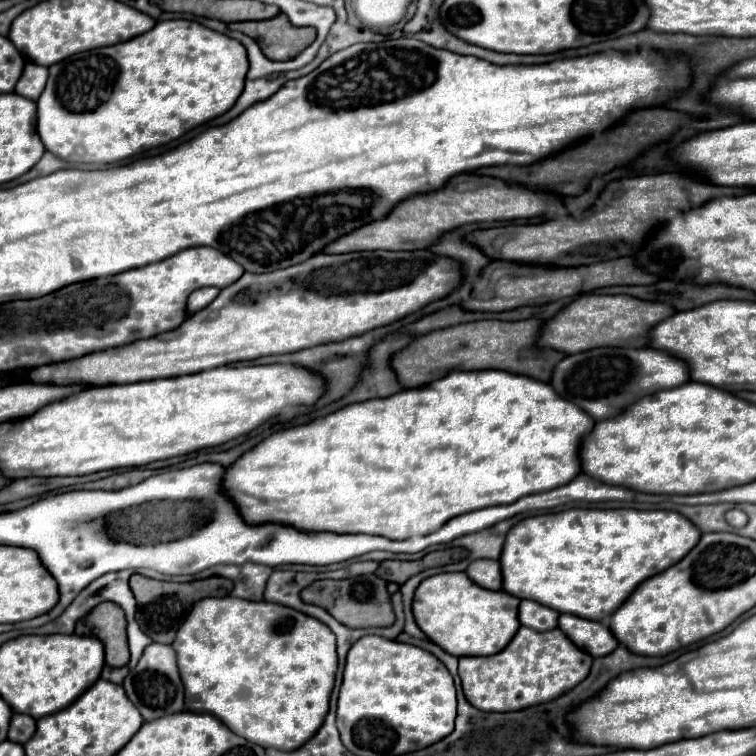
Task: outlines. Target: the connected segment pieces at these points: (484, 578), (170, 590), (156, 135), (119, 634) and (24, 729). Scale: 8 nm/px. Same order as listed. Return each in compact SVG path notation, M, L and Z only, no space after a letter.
M475 560L469 568L467 568L467 576L487 588L487 590L499 590L501 588L501 568L497 560Z
M133 574L129 580L129 586L137 600L137 614L135 614L137 624L147 636L153 638L153 642L161 642L161 644L171 644L175 640L177 628L181 626L181 622L185 620L185 616L189 614L195 602L207 596L227 596L233 590L233 582L219 576L177 584L177 582L159 582L159 580L145 578L141 574Z
M163 20L163 22L157 22L149 32L145 32L141 36L135 36L129 42L123 42L123 44L117 44L117 46L109 46L109 48L97 48L97 50L83 52L83 54L75 54L75 56L63 60L59 64L49 66L49 84L47 84L45 92L39 96L39 100L37 100L37 114L39 114L37 130L39 130L39 136L41 136L43 144L45 144L45 148L51 154L55 154L57 158L65 160L65 162L101 162L101 164L107 164L107 162L123 160L123 158L129 158L129 156L133 156L133 154L137 154L141 150L147 150L147 148L161 146L161 144L167 144L171 140L177 140L179 136L183 136L185 132L193 130L195 126L201 126L201 124L225 114L237 102L237 96L241 96L243 86L245 86L247 70L249 70L247 50L245 50L245 46L241 42L237 42L237 40L225 36L225 34L219 34L215 30L209 30L207 26L203 26L199 22Z
M113 602L99 604L89 616L79 622L85 634L99 638L105 646L105 664L121 668L129 664L127 620L123 610Z
M13 714L11 726L9 726L9 740L11 742L25 744L25 740L29 740L29 736L33 736L33 732L35 732L35 718Z

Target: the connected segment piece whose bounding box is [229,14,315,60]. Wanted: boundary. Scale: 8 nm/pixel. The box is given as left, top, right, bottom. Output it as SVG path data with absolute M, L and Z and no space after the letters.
M285 14L261 22L233 22L229 28L251 36L271 60L295 58L315 40L315 28L297 28Z

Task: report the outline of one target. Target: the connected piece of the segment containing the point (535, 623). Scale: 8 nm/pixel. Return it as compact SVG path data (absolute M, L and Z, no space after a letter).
M521 600L519 604L519 622L537 632L557 628L557 618L559 612L553 612L551 608L545 608L543 604L537 604L533 600Z

